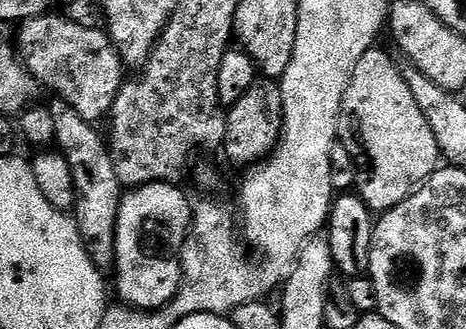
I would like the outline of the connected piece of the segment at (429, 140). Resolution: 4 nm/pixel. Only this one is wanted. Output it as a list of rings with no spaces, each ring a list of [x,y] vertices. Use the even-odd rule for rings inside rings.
[[[381,49],[368,51],[354,65],[354,73],[350,77],[350,85],[342,97],[340,110],[339,142],[346,145],[355,167],[355,190],[368,210],[383,213],[402,205],[420,187],[424,186],[442,163],[438,149],[438,141],[434,141],[434,129],[430,129],[430,121],[422,117],[422,109],[418,109],[418,101],[414,101],[414,93],[410,93],[410,85],[406,85],[404,71],[396,68],[396,63]]]

